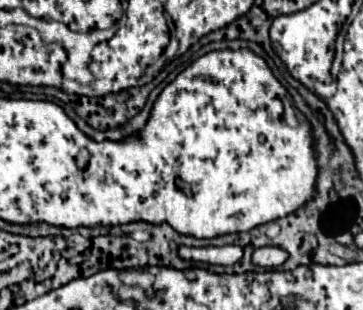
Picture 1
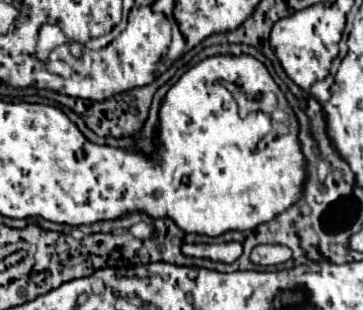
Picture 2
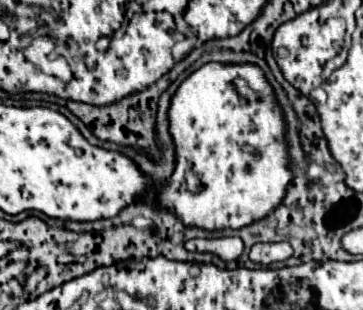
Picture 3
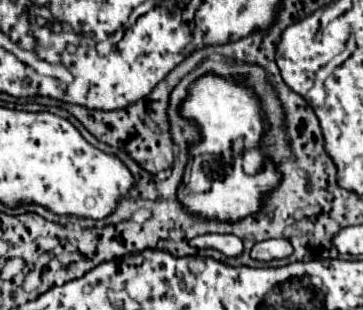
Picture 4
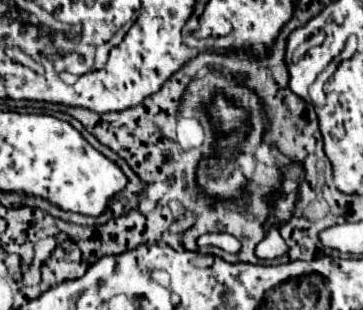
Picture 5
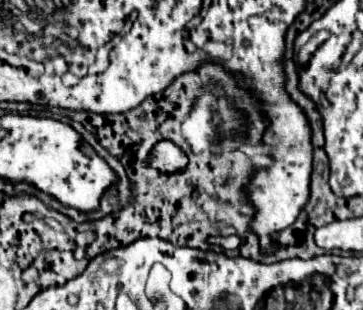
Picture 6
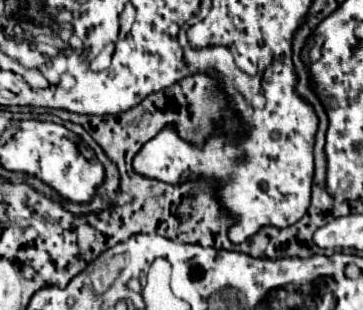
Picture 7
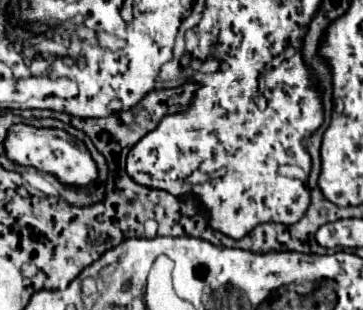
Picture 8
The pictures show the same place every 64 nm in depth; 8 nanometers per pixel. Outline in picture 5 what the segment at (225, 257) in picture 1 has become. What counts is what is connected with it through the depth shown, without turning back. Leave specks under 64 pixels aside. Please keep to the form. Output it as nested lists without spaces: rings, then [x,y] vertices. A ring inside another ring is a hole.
[[[225,232],[207,233],[200,236],[198,238],[198,246],[215,246],[224,250],[224,252],[230,252],[230,254],[236,254],[242,248],[238,238],[234,238],[234,236],[230,236],[230,234]]]

